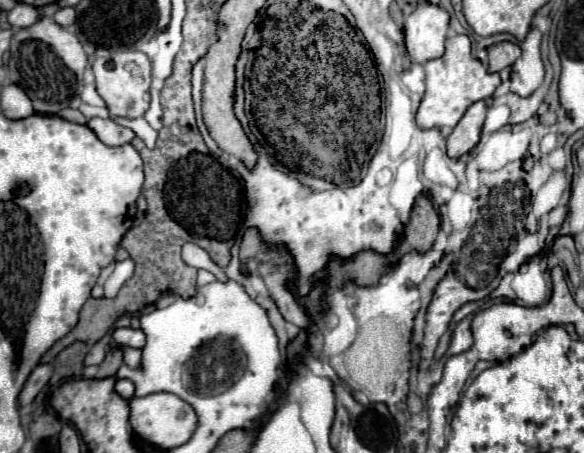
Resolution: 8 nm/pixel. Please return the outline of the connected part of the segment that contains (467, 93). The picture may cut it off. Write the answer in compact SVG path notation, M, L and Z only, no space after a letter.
M465 34L451 36L445 42L445 54L437 60L431 60L425 64L427 74L427 90L421 100L419 112L417 112L417 126L423 130L429 128L455 128L465 110L479 100L487 100L493 96L495 88L501 84L499 74L489 74L479 60L471 56L471 42Z

